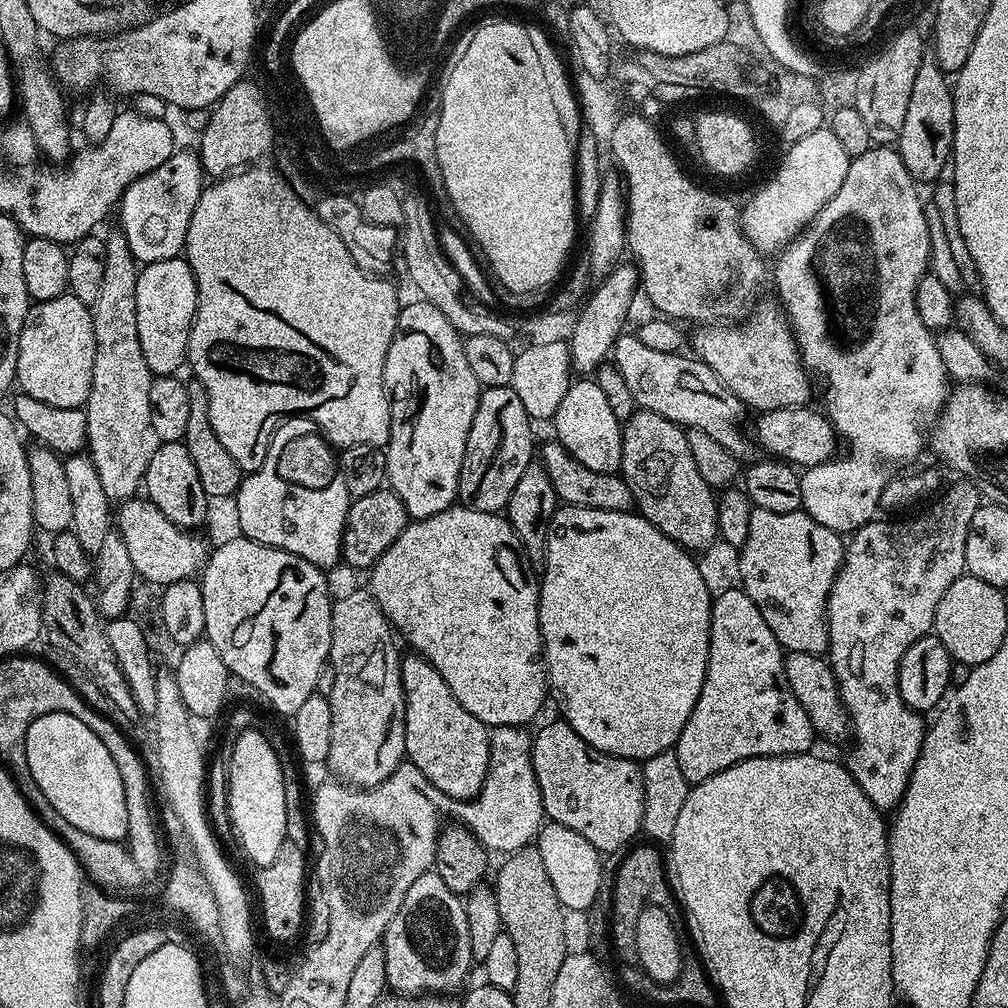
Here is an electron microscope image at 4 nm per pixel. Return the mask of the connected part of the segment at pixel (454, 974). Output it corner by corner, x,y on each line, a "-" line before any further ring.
435,870
424,872
422,878
418,878
418,882
410,886
410,890
406,890
406,898
400,903
398,914
394,914
394,918
388,923
382,941
388,988
393,993
420,998
425,994
456,994
456,991
459,993
465,987
464,979
474,967
474,961
471,956
470,930
467,929
464,903
461,897
452,893
446,882
442,882

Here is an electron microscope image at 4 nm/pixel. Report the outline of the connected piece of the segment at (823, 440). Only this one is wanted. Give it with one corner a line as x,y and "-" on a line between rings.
812,406
779,408
759,413
755,418
757,419
755,443
759,447
761,444
768,451
765,453
769,457
779,458
793,466
806,469
825,464
837,455
838,433
836,429
832,427
831,420
823,411
817,410
815,412

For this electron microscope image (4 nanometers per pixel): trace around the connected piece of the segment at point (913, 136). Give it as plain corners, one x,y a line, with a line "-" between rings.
926,58
918,66
914,86
910,90
910,103
906,105
906,122
898,141
898,151
906,170
917,182
936,180
945,175
952,155
954,138
954,102
949,77
936,65
935,59

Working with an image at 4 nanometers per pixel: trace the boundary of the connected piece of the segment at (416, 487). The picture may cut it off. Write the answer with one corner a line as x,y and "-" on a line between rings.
422,298
417,304
405,303
396,323
396,333
384,363
384,382
390,393
392,425
386,445
386,484
406,506
412,520
430,518
457,503
460,471
466,454
466,438
478,410
482,391
478,378
466,363
466,350
460,333
446,322
442,310
430,306

